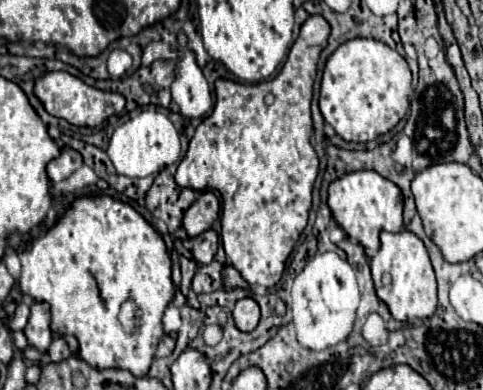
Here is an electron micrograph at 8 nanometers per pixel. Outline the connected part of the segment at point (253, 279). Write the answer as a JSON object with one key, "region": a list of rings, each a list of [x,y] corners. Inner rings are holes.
{"region":[[[310,16],[304,24],[302,24],[302,30],[296,38],[296,42],[292,44],[290,48],[290,54],[288,54],[288,60],[284,64],[284,68],[280,70],[280,74],[274,78],[274,80],[268,80],[268,82],[258,82],[258,84],[240,84],[240,82],[232,82],[232,80],[216,80],[216,104],[214,104],[214,110],[208,118],[202,120],[202,124],[196,128],[196,134],[192,136],[190,140],[190,148],[188,152],[184,154],[182,162],[178,164],[178,170],[176,170],[176,182],[178,186],[182,188],[192,188],[192,190],[218,190],[221,196],[221,234],[220,239],[226,256],[228,256],[228,262],[242,274],[242,278],[254,286],[254,284],[260,284],[260,286],[266,286],[266,288],[272,288],[284,268],[286,268],[286,260],[300,236],[300,232],[304,230],[306,222],[308,222],[308,212],[310,212],[310,202],[312,202],[312,186],[314,186],[314,180],[316,180],[316,174],[318,174],[318,156],[310,144],[310,136],[312,136],[312,118],[310,118],[310,100],[312,100],[312,84],[314,84],[314,76],[316,76],[316,64],[318,64],[318,56],[322,52],[322,48],[326,46],[326,40],[328,40],[328,34],[330,34],[330,26],[328,22],[322,18],[322,16]],[[266,94],[274,94],[274,104],[266,106],[264,104],[264,96]]]}

